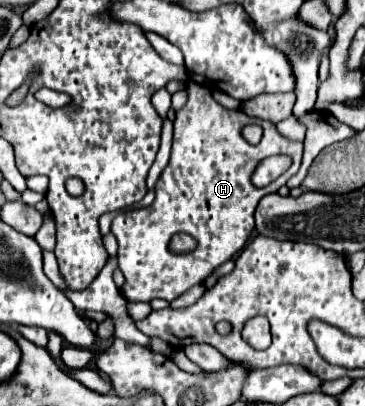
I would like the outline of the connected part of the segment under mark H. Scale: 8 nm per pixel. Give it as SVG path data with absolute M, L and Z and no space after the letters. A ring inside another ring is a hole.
M190 82L186 89L188 106L176 112L172 156L156 184L154 204L140 210L120 212L111 225L111 232L118 242L118 264L126 278L122 292L130 302L150 302L154 298L172 302L194 284L204 282L216 266L224 264L244 248L254 230L254 210L260 198L278 192L278 188L300 168L302 144L280 136L272 122L250 118L242 110L220 106L208 88L196 86L194 82ZM252 122L264 128L264 136L256 146L242 138L242 128ZM274 154L290 156L292 166L270 186L256 188L252 184L256 166ZM176 232L190 234L198 242L198 248L190 254L170 252L168 242Z

